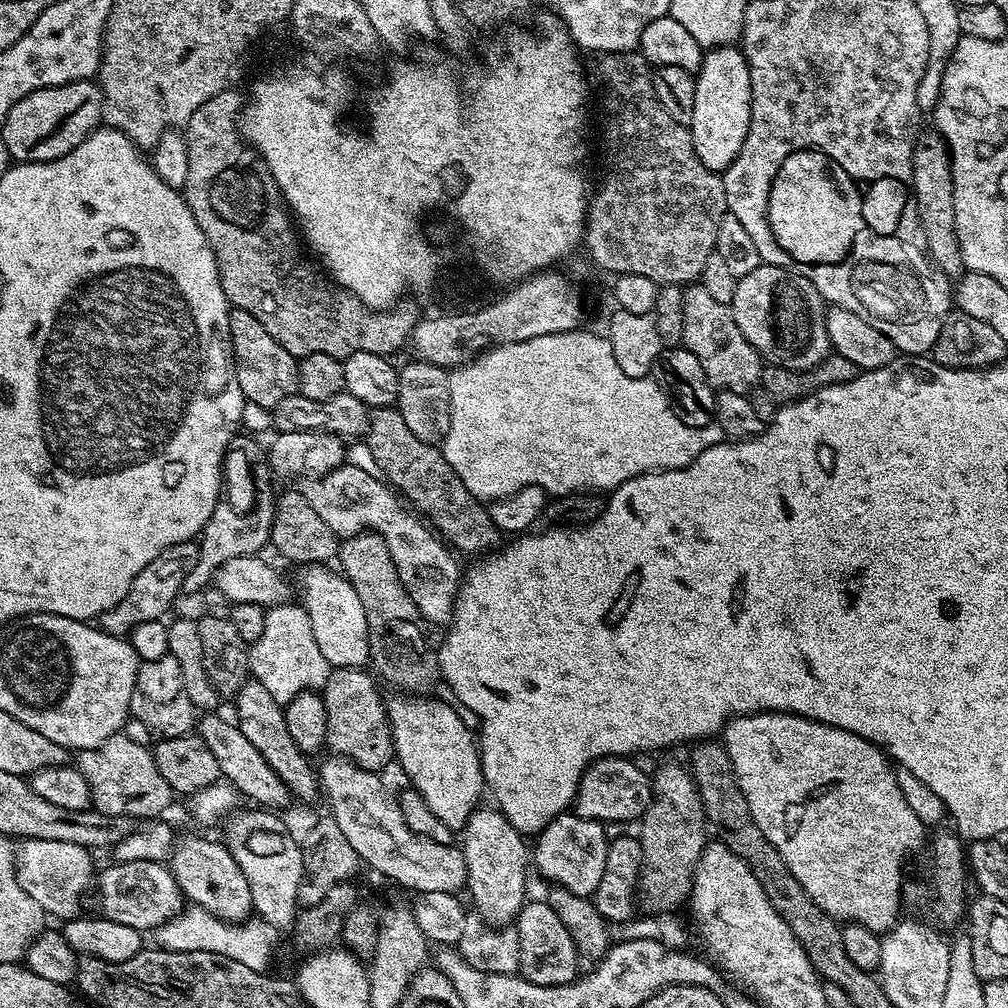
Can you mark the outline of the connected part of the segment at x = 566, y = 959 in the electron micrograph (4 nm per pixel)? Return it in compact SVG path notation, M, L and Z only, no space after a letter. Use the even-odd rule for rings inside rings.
M529 899L521 908L514 921L518 934L518 950L520 951L519 975L538 986L562 986L577 979L576 964L578 957L576 947L570 938L570 932L554 914L554 910L543 899Z

